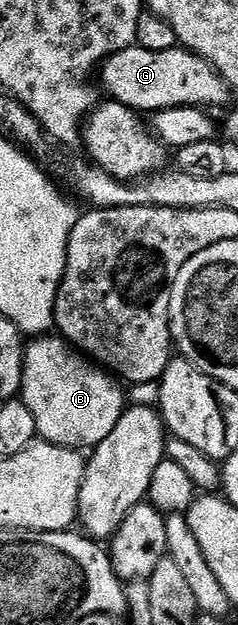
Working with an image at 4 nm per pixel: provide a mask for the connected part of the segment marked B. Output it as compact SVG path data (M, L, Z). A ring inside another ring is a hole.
M39 335L32 341L23 354L21 400L37 419L38 436L67 449L94 450L121 419L125 408L122 391L98 364L81 355L62 336Z

